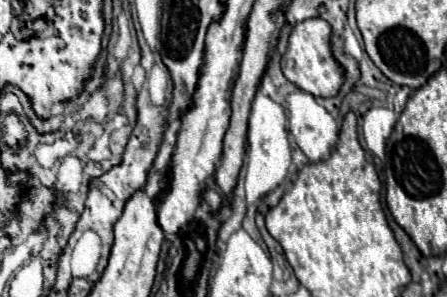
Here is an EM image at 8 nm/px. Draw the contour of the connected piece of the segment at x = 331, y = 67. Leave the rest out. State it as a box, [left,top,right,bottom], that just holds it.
[281,18,345,98]

